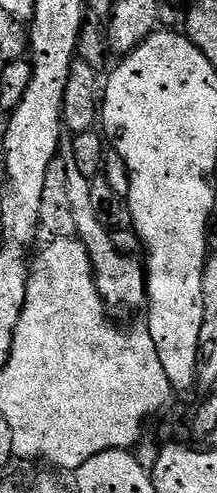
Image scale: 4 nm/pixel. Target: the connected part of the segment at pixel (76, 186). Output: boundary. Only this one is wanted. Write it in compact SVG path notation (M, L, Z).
M67 150L62 153L62 160L66 162L65 187L69 198L69 207L73 210L73 222L75 223L75 236L85 246L87 257L91 259L91 268L95 271L95 285L99 291L99 297L108 309L124 308L127 312L135 312L144 307L147 302L147 273L142 259L130 260L122 256L111 242L112 233L104 228L101 222L97 222L97 214L93 214L93 202L89 198L89 186L91 181L73 166L73 154Z

